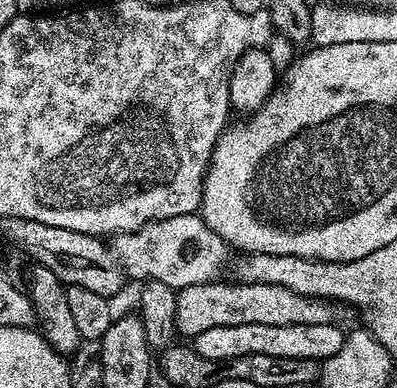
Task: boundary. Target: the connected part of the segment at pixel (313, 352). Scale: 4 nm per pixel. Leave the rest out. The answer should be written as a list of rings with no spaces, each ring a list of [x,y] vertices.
[[[301,324],[300,326],[216,326],[192,338],[192,347],[200,358],[227,360],[244,358],[244,354],[272,354],[276,358],[308,358],[319,362],[332,358],[344,346],[347,333],[332,324]]]

